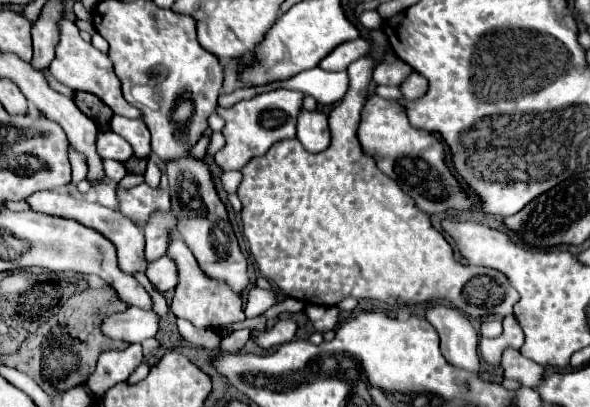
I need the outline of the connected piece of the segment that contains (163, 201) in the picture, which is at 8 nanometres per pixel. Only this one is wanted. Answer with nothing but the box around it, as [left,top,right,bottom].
[115,184,171,228]

